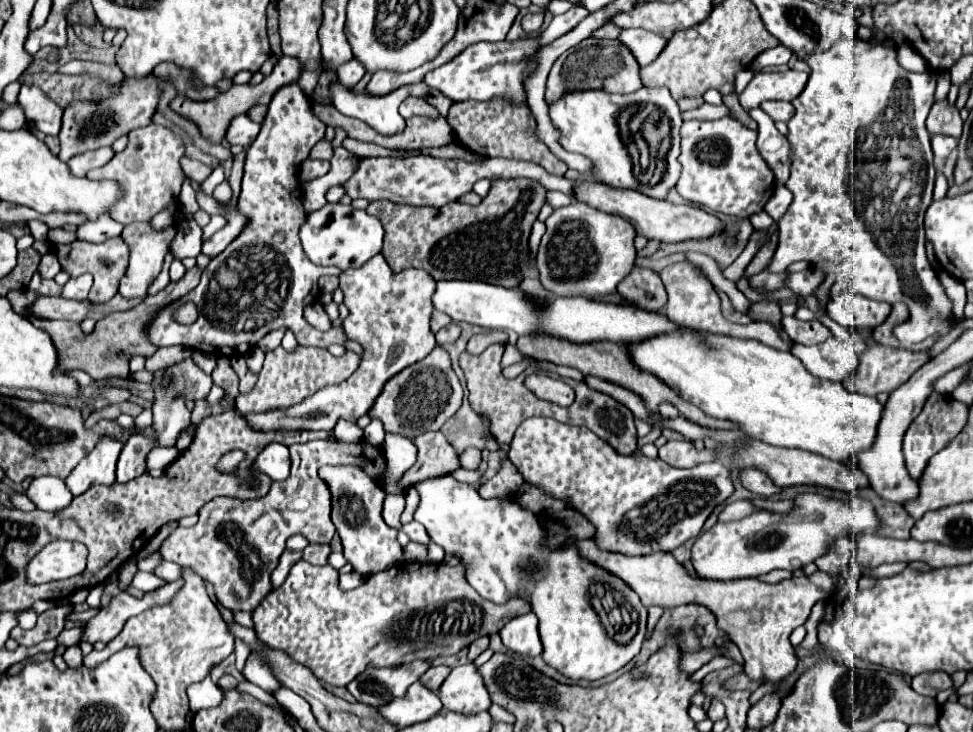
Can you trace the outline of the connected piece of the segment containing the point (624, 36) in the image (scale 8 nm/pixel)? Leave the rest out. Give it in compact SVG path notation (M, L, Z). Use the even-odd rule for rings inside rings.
M632 28L632 30L622 30L618 40L630 48L630 52L636 56L640 66L648 66L650 62L656 60L656 56L662 52L662 48L666 46L666 38L656 36L648 30L642 28Z

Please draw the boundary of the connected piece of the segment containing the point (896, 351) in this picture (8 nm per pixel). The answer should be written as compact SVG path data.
M874 344L868 346L862 356L860 356L860 364L856 368L856 374L850 376L846 382L842 382L850 392L860 392L860 394L868 394L868 396L876 396L880 392L894 392L898 386L902 386L904 382L908 382L908 378L924 364L928 362L930 356L926 350L922 352L910 352L910 350L902 350L902 348L890 348L890 346L882 346L882 344Z

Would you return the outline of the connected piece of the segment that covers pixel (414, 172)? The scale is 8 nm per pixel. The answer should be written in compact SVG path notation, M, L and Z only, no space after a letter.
M414 156L414 158L360 158L356 172L342 184L346 194L356 200L364 198L368 202L390 200L412 206L446 206L448 202L456 202L462 194L470 192L472 186L482 180L496 178L532 178L540 182L546 190L560 190L564 194L574 194L576 182L564 176L552 176L544 168L534 162L524 160L508 160L508 158L482 158L480 162L466 160L440 160L432 156Z

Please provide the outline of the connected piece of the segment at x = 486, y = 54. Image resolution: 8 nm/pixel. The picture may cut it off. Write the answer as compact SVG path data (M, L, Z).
M574 6L572 10L568 10L566 14L554 16L554 20L550 22L550 26L544 30L544 34L540 38L534 40L516 40L516 42L478 42L472 44L470 48L466 48L462 54L458 54L454 60L450 60L448 64L428 72L422 82L428 84L430 88L438 88L444 96L448 96L452 102L464 102L464 100L492 100L496 96L506 96L514 102L522 102L526 100L526 92L524 92L524 78L534 70L534 64L530 62L530 56L534 52L538 52L542 46L550 44L552 40L564 36L566 32L570 32L572 28L576 28L590 12L582 6Z

